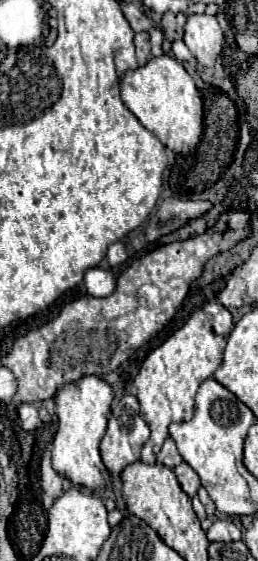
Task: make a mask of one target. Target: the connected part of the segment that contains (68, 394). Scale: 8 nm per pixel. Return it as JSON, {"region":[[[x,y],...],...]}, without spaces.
{"region":[[[84,377],[74,385],[62,387],[54,399],[58,415],[58,433],[52,443],[52,467],[62,477],[70,479],[74,485],[80,485],[88,491],[100,491],[112,485],[116,479],[102,463],[98,451],[98,445],[106,433],[112,397],[112,387],[104,379]]]}

